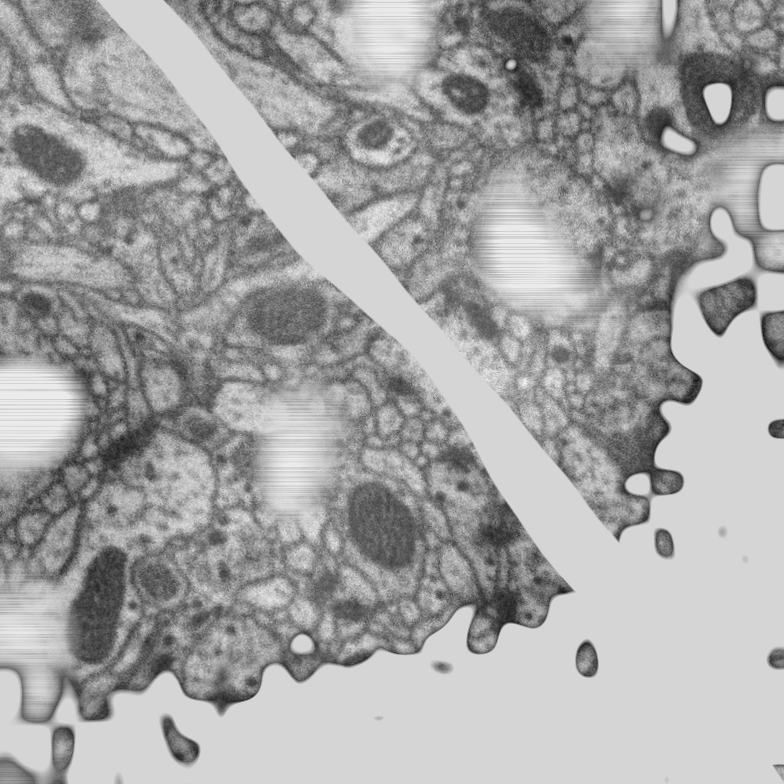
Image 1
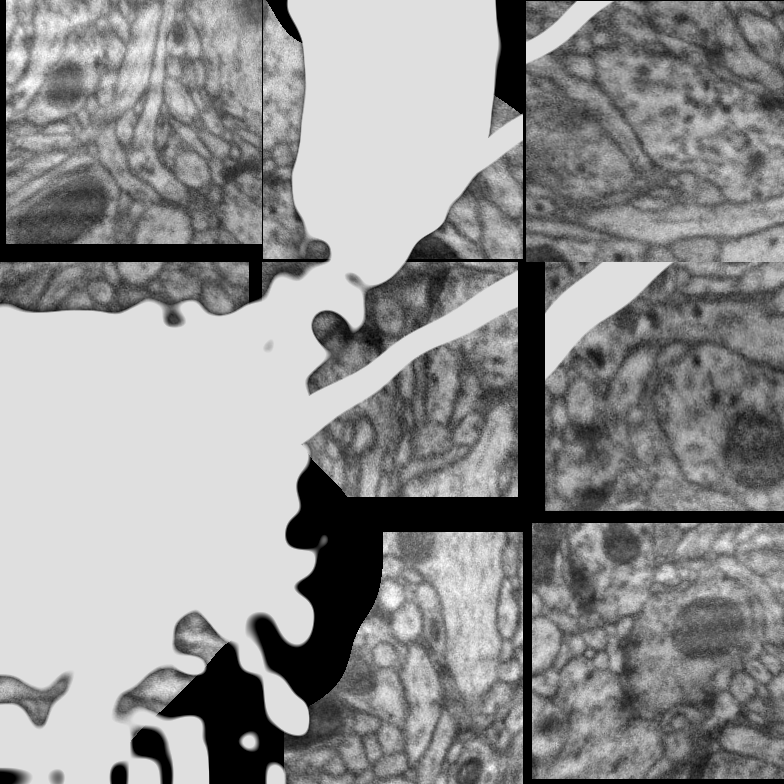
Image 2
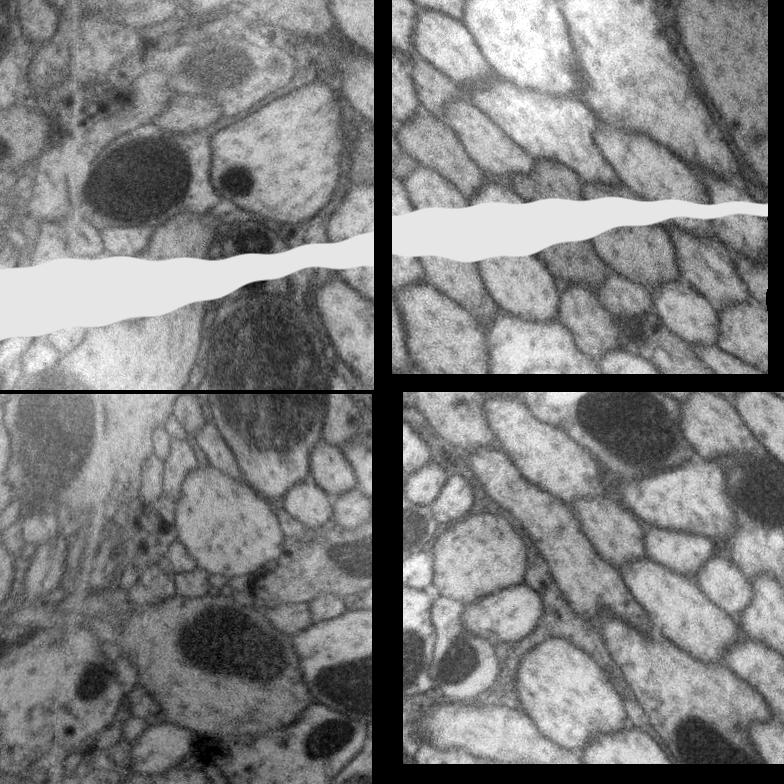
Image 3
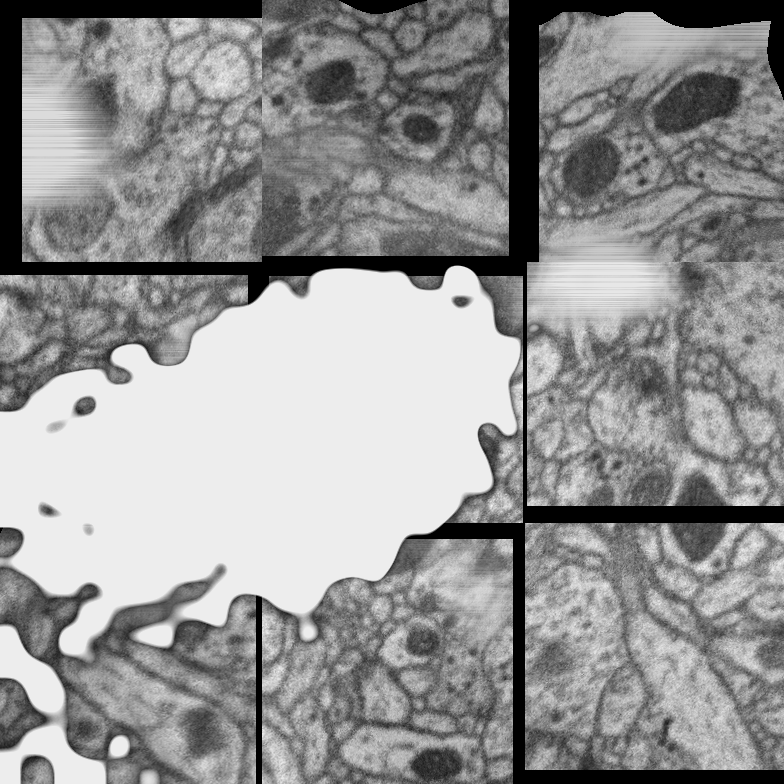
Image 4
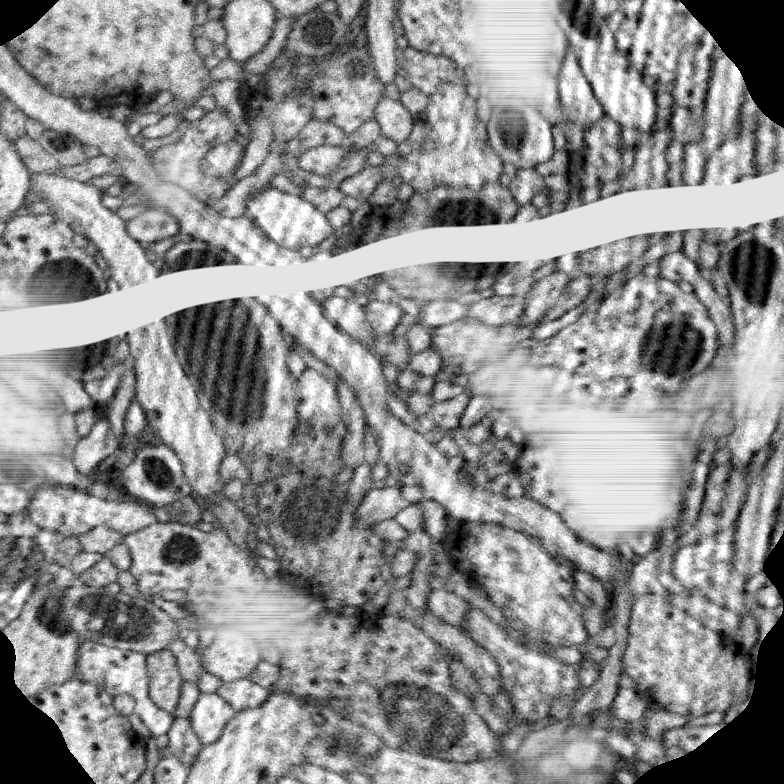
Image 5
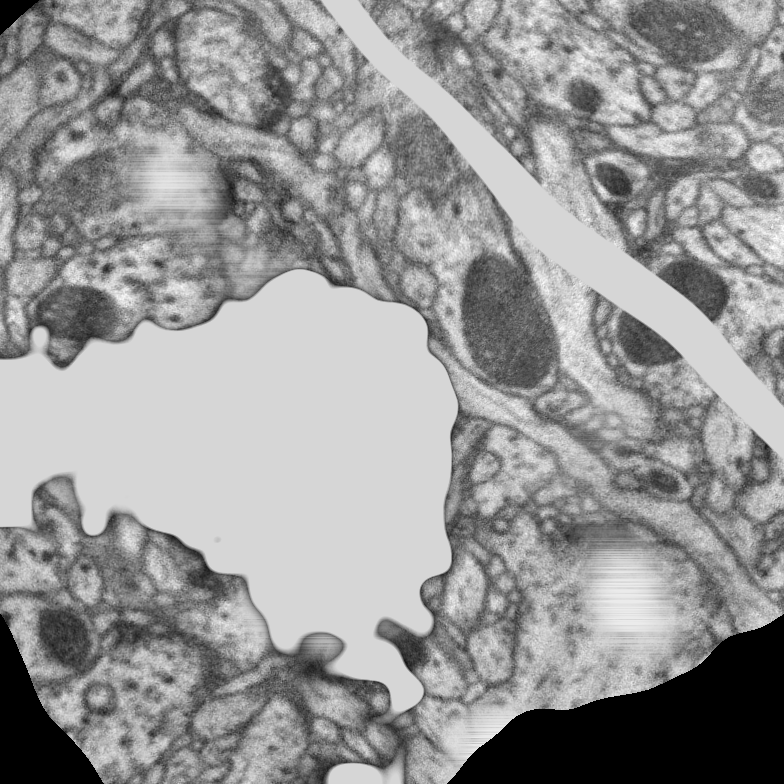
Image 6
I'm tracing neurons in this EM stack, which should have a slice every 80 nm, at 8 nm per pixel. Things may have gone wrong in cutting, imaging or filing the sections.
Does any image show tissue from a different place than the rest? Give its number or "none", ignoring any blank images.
3

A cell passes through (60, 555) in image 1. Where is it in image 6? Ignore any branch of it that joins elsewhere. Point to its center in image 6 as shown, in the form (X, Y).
(464, 580)

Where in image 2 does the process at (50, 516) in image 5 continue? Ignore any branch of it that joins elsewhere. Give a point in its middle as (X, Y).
(422, 682)

